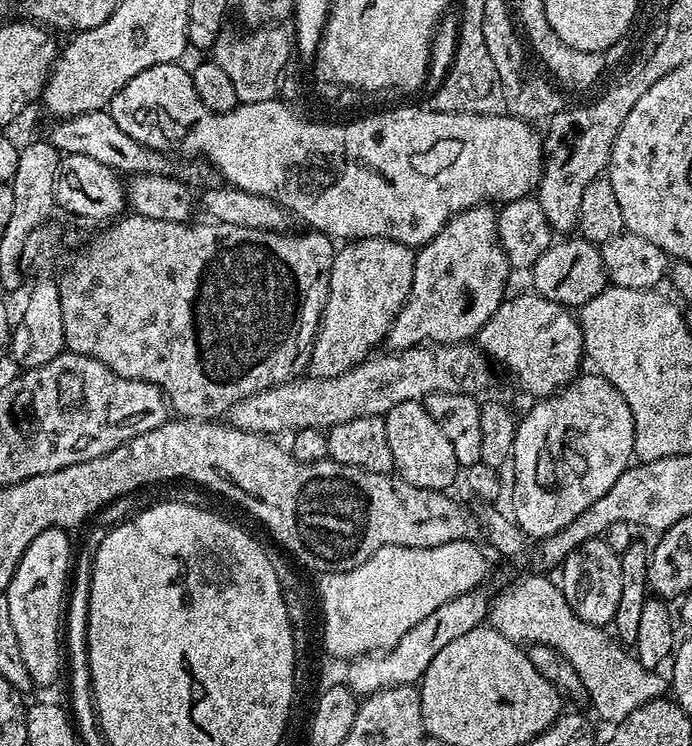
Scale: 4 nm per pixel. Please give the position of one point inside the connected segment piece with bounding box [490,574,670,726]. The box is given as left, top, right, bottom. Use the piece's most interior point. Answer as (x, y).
(533, 610)

